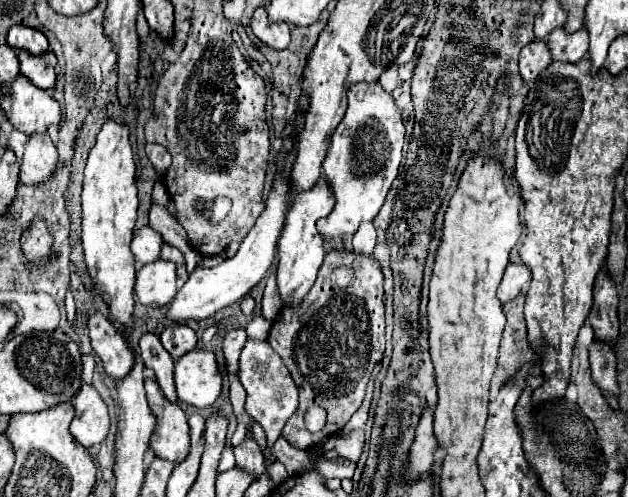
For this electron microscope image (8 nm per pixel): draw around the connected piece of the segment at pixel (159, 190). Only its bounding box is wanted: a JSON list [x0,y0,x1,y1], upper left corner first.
[152,179,168,205]

